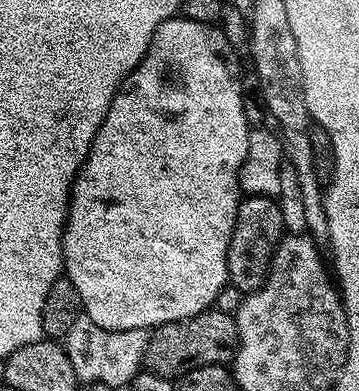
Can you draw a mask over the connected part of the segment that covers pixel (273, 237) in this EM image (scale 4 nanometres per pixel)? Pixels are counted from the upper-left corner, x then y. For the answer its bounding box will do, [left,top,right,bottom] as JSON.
[227,195,285,294]

